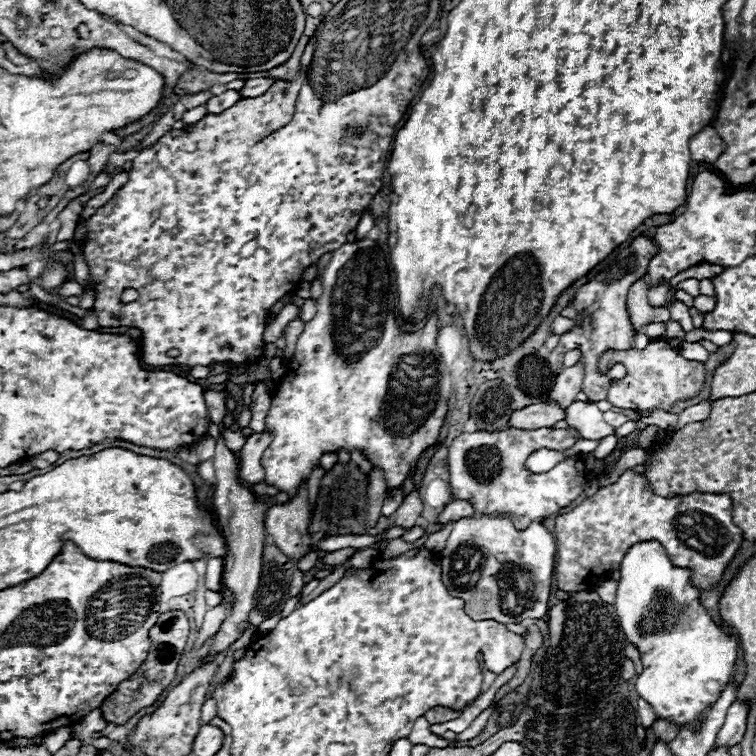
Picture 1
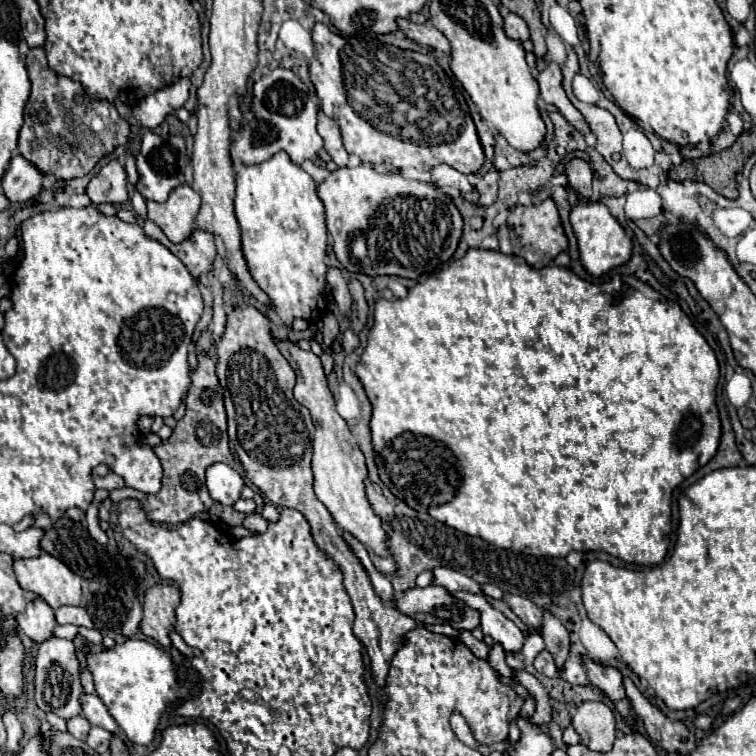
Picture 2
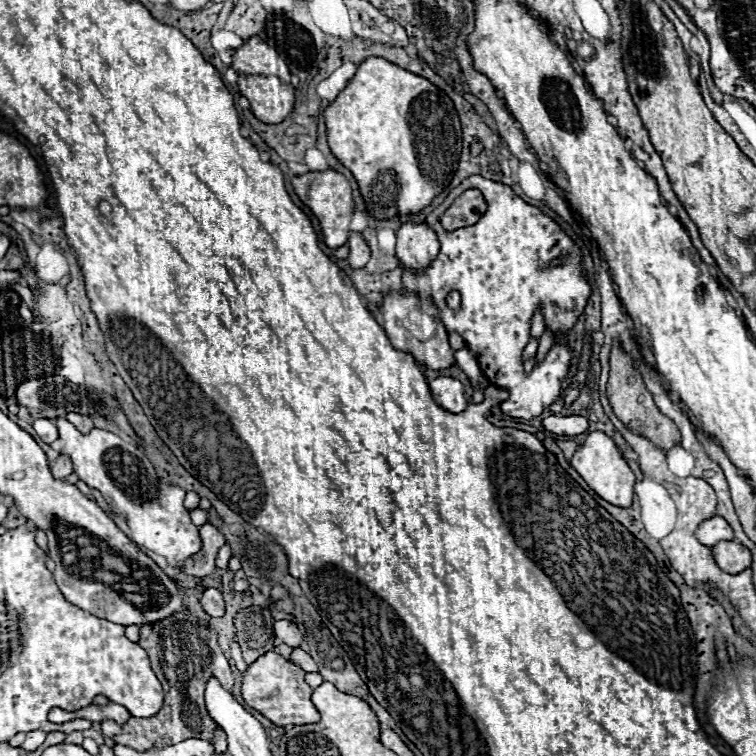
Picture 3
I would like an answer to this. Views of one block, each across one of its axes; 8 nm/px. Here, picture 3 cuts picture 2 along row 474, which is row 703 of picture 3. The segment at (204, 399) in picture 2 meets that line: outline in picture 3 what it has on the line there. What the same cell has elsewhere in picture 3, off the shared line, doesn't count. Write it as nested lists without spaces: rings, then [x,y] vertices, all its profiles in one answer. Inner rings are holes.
[[[176,612],[156,624],[148,624],[140,628],[140,640],[138,644],[146,648],[150,654],[150,642],[162,640],[162,686],[164,686],[164,706],[156,716],[150,718],[136,718],[130,716],[126,724],[122,724],[122,732],[114,736],[112,740],[116,744],[130,746],[134,750],[148,750],[154,744],[178,744],[186,738],[204,738],[212,740],[212,732],[216,728],[216,722],[210,718],[206,706],[204,706],[204,688],[206,680],[212,674],[218,674],[218,680],[226,686],[232,688],[234,676],[230,672],[228,660],[218,648],[216,634],[204,626],[194,614],[190,612]],[[152,628],[152,630],[150,630]],[[190,704],[190,706],[186,706]]]

